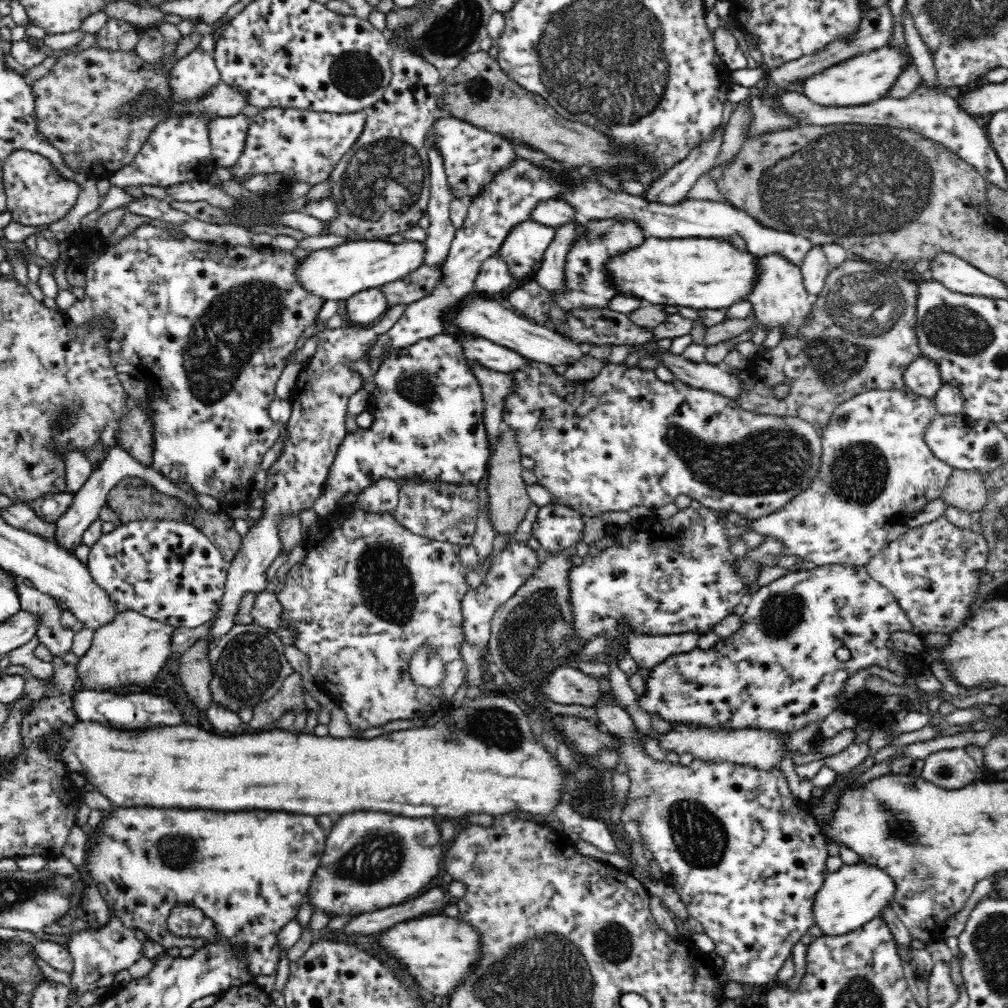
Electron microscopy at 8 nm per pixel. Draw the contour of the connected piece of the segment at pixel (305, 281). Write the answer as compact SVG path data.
M405 239L404 242L358 240L323 248L310 253L298 264L296 277L300 285L312 295L324 300L346 300L353 294L378 289L384 284L400 280L424 265L425 241Z

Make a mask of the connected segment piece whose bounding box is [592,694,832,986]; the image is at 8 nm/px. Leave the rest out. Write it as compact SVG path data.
M602 694L602 698L594 704L598 722L602 727L613 734L621 745L617 754L624 765L627 766L627 774L630 777L630 790L628 793L628 804L622 812L622 824L628 820L634 820L640 828L642 845L652 852L653 858L660 865L660 870L664 876L662 880L678 892L681 901L688 909L687 912L703 926L703 932L714 941L715 952L724 960L723 970L731 979L731 982L749 984L751 986L772 986L778 981L776 973L789 956L793 954L793 947L806 936L807 930L815 925L812 907L815 894L822 888L828 874L826 870L826 858L832 853L828 839L821 832L821 828L815 822L808 810L808 804L802 802L798 797L792 795L788 787L788 780L782 771L774 769L771 771L760 770L740 764L730 764L720 761L719 763L708 763L700 759L694 759L689 766L682 764L672 764L668 761L659 762L654 760L644 751L644 741L640 739L634 721L624 708L615 702L613 694Z

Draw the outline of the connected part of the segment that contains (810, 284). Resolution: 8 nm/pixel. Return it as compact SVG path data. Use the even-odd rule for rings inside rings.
M814 245L814 248L806 253L799 267L806 290L809 292L811 299L816 298L825 284L828 273L834 270L834 265L827 261L820 245Z

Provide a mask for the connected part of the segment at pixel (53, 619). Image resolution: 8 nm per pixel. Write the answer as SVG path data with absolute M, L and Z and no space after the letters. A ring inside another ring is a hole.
M12 575L14 589L18 593L21 609L30 611L38 617L36 636L42 642L52 656L62 658L72 648L72 638L75 632L61 625L62 611L56 605L56 599L46 593L40 592L34 586L26 586L25 579L18 575Z

